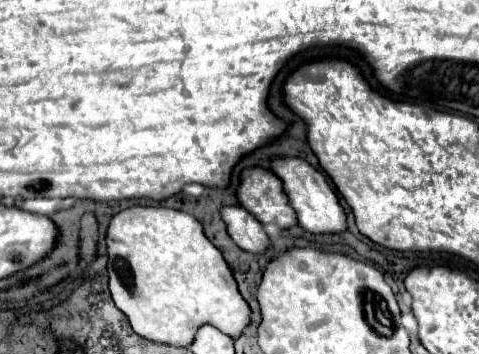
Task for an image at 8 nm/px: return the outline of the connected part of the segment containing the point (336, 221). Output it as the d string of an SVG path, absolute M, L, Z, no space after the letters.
M275 158L271 170L283 180L283 192L289 200L289 206L295 210L299 224L309 232L341 232L345 230L345 214L339 206L337 196L325 182L323 174L317 172L309 162L301 158Z

